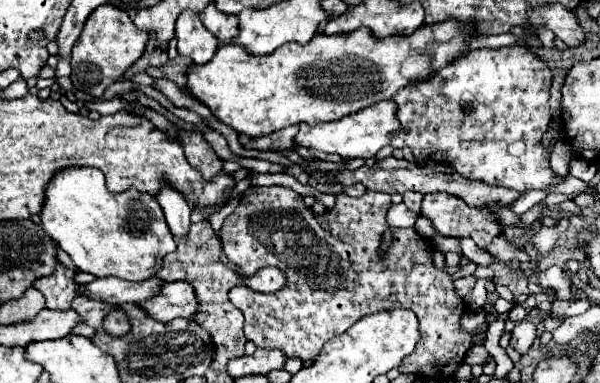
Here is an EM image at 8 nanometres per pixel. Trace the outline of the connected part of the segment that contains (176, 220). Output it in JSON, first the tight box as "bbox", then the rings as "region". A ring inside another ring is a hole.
{"bbox":[158,187,190,237],"region":[[[162,187],[162,191],[158,193],[158,203],[164,211],[172,235],[184,237],[190,229],[190,205],[186,203],[186,199],[182,199],[178,191],[170,191],[168,187]]]}

